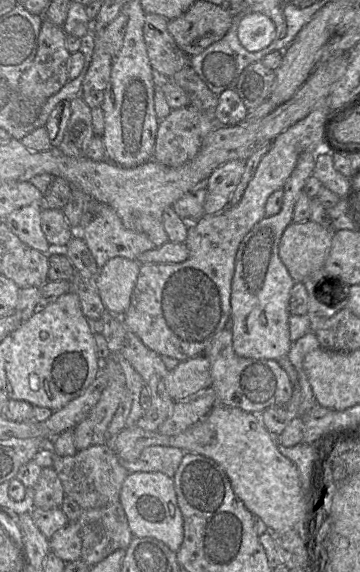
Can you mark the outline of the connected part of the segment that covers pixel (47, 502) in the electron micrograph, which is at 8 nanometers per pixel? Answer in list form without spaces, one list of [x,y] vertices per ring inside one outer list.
[[[53,467],[42,468],[35,486],[34,506],[44,510],[60,508],[64,497],[64,488]]]

